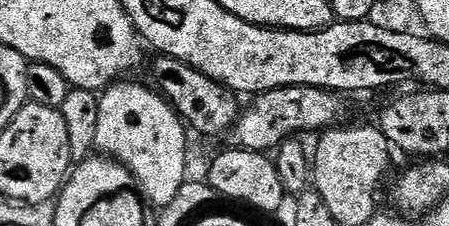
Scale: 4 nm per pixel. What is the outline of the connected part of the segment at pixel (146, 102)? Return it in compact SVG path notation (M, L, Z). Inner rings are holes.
M119 82L110 85L99 95L100 119L96 121L95 149L103 157L117 160L128 169L138 183L138 190L155 209L161 210L176 198L180 186L188 179L186 173L186 132L187 125L181 116L177 115L165 96L159 94L153 87L145 88L142 84L126 84Z

